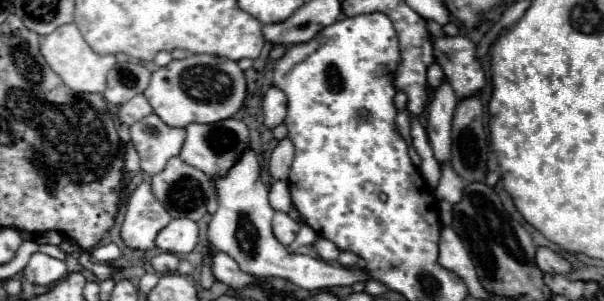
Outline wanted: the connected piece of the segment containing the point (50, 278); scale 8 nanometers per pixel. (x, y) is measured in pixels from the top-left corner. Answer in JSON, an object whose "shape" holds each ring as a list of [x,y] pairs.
{"shape":[[[34,253],[28,261],[28,265],[24,267],[22,275],[26,281],[30,281],[34,285],[48,285],[48,283],[56,283],[56,281],[64,279],[68,275],[68,271],[66,271],[64,261],[58,261],[44,253]]]}

